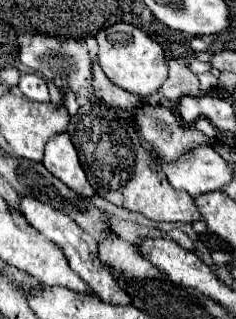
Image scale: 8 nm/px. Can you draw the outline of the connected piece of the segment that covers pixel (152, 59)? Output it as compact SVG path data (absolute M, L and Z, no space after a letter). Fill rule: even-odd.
M119 22L119 24L113 24L105 30L101 30L95 38L99 44L97 62L115 86L119 86L131 94L147 98L147 96L155 94L161 88L161 84L167 80L167 64L165 64L163 48L157 42L153 42L139 28Z

